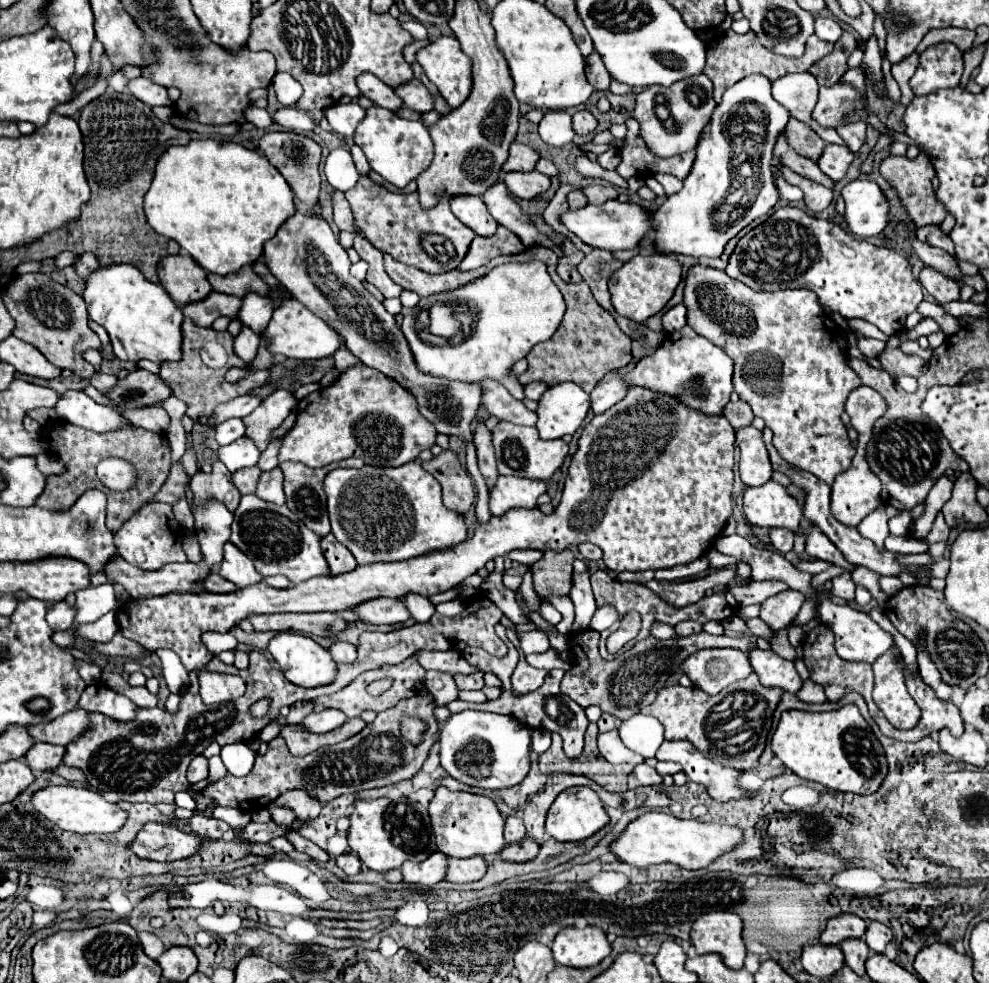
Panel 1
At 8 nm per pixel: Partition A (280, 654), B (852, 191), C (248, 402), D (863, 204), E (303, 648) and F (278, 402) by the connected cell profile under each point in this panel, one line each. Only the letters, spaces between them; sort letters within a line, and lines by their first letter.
A E
B D
C
F

